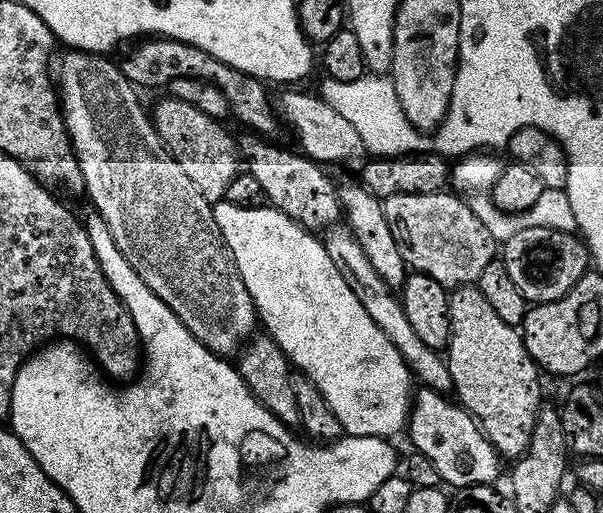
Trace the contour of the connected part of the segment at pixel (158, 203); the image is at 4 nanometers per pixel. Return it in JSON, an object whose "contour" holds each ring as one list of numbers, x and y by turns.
{"contour":[[72,49,64,52,66,55,62,57,61,64,55,67,55,83,59,88,59,102,61,104,61,116,65,119,65,128,69,134,69,144,73,147,73,152,77,158,77,164,81,170,81,176,85,182,83,188,84,194,89,194,89,199,94,203,96,214,103,217,103,221,107,221,107,229,111,233,111,237,115,241,115,245,119,245,119,253,123,253,123,257,127,257,127,265,131,265,131,269,135,269,135,273,139,277,139,281,143,281,143,285,147,285,147,289,151,289,151,293,155,293,155,297,159,297,159,301,163,301,163,305,167,305,171,309,171,313,175,313,175,317,179,317,179,321,187,328,199,342,213,351,216,355,222,357,233,357,240,352,243,344,254,334,255,328,259,323,259,316,256,307,253,306,253,298,247,289,247,285,243,285,243,277,239,273,239,269,233,260,233,254,229,248,225,246,225,238,221,235,219,225,213,216,213,204,207,201,207,197,203,197,203,193,199,193,199,189,195,189,195,185,187,178,187,173,183,173,179,161,175,161,175,157,171,157,171,153,161,144,161,138,157,136,157,131,153,127,152,118,141,108,141,99,138,88,134,87,131,81,127,81,127,77,123,77,120,66,116,62,113,63,101,53,90,53,87,51,75,51]]}

